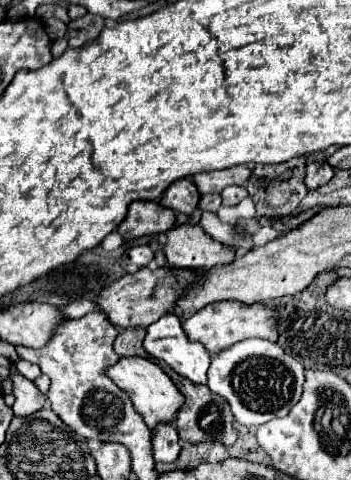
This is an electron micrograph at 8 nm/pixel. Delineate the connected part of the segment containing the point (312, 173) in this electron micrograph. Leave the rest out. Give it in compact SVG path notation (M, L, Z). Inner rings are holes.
M326 162L306 164L306 178L304 178L304 182L306 182L308 190L314 190L314 188L326 184L332 176L334 176L334 170L332 170L332 166L326 164Z

